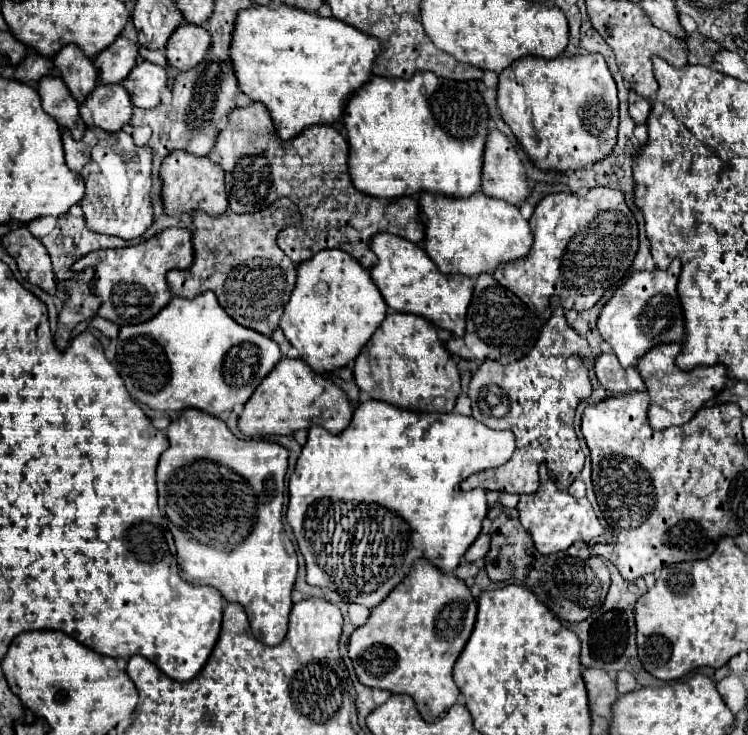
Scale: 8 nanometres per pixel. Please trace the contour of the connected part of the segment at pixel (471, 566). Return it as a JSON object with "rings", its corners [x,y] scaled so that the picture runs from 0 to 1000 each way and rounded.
{"rings":[[[618,763],[618,766],[612,769],[612,774],[607,777],[607,782],[610,782],[610,785],[615,785],[618,790],[623,790],[623,788],[634,785],[639,777],[642,777],[642,774],[639,774],[639,769],[636,769],[636,766],[628,766],[628,763]]]}

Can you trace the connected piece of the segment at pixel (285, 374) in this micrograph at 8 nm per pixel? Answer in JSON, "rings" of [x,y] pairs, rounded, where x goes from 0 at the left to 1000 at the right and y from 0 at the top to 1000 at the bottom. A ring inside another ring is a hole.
{"rings":[[[380,486],[326,551],[318,584],[329,595],[390,592],[393,586],[414,584],[417,578],[430,578],[441,589],[455,589],[471,573],[471,559],[463,535],[452,524],[420,507],[409,491]]]}

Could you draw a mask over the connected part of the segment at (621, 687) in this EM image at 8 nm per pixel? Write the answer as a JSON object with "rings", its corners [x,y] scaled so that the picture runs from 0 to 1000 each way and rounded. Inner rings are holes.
{"rings":[[[840,913],[826,916],[824,929],[826,929],[826,943],[829,943],[829,946],[832,946],[832,943],[840,943],[840,940],[848,940],[848,937],[853,937],[853,935],[856,935],[856,932],[853,932],[853,927],[848,924],[848,918],[845,918],[845,916],[840,916]]]}

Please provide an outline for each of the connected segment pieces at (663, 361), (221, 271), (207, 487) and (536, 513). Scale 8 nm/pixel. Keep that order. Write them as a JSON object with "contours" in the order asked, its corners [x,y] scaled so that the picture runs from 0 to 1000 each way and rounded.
{"contours":[[[[890,467],[882,472],[869,475],[856,491],[853,505],[866,527],[869,554],[866,554],[866,573],[874,584],[893,584],[898,578],[914,578],[941,548],[952,546],[963,529],[971,529],[976,521],[973,502],[965,497],[955,499],[933,499],[930,505],[909,505],[904,499],[904,486],[912,478],[909,467]]],[[[374,279],[372,284],[316,293],[302,287],[281,295],[273,287],[259,290],[259,358],[254,366],[230,366],[222,380],[233,401],[257,407],[273,396],[286,396],[302,426],[321,442],[350,456],[364,456],[372,448],[380,415],[396,388],[396,361],[369,333],[372,314],[390,301],[390,284]]],[[[249,556],[241,562],[241,567],[235,573],[230,573],[222,584],[222,595],[227,600],[227,608],[217,616],[214,630],[211,630],[211,644],[209,644],[209,654],[211,654],[211,687],[214,687],[214,698],[217,703],[225,709],[225,720],[233,728],[233,739],[235,739],[235,750],[238,750],[238,771],[241,771],[241,785],[249,793],[257,796],[283,796],[289,799],[297,812],[302,818],[316,818],[329,829],[329,837],[334,842],[334,853],[337,861],[345,872],[350,872],[353,878],[372,878],[385,859],[385,834],[390,829],[390,799],[393,799],[393,788],[396,788],[396,777],[398,777],[398,766],[396,766],[396,747],[390,741],[390,736],[385,733],[380,714],[377,714],[377,684],[380,684],[380,646],[385,638],[385,611],[380,611],[372,603],[361,603],[353,597],[318,597],[302,578],[302,573],[297,573],[294,567],[283,567],[275,565],[275,559],[265,559],[265,556]]],[[[725,633],[725,657],[717,671],[709,673],[695,673],[693,682],[693,695],[695,695],[695,712],[701,720],[711,728],[717,747],[725,755],[735,755],[743,750],[759,747],[767,736],[791,736],[794,731],[807,728],[807,717],[802,722],[802,709],[786,684],[786,679],[770,679],[757,668],[749,668],[741,654],[730,646],[730,635]]]]}

